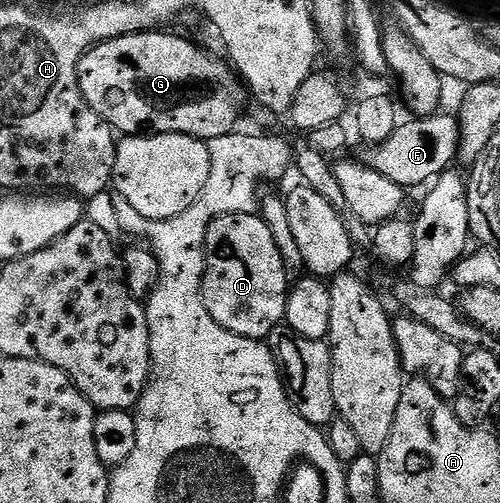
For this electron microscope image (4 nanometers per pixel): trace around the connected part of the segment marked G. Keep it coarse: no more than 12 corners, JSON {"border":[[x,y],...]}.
{"border":[[169,32],[81,57],[83,100],[121,136],[238,129],[247,87]]}

